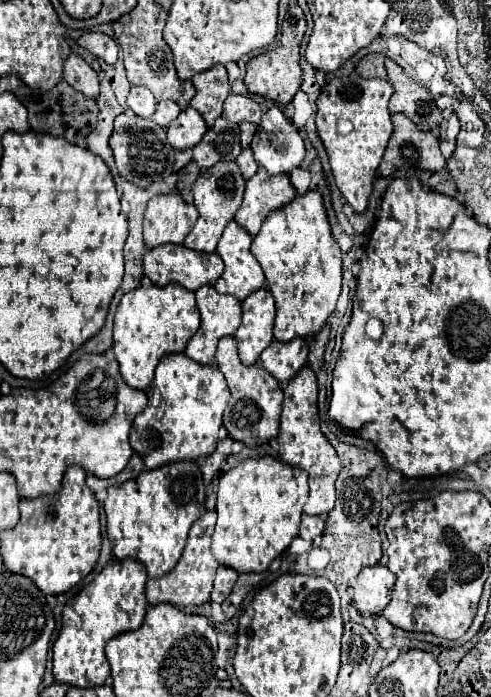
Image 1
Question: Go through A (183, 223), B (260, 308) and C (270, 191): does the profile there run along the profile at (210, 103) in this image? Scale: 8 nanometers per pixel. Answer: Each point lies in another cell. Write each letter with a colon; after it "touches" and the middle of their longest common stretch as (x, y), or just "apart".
A: apart
B: apart
C: apart

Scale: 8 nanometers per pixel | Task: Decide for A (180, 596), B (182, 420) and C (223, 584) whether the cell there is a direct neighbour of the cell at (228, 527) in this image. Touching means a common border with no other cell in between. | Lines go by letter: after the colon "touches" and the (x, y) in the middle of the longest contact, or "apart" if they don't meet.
A: touches (210, 546)
B: apart
C: touches (230, 567)

